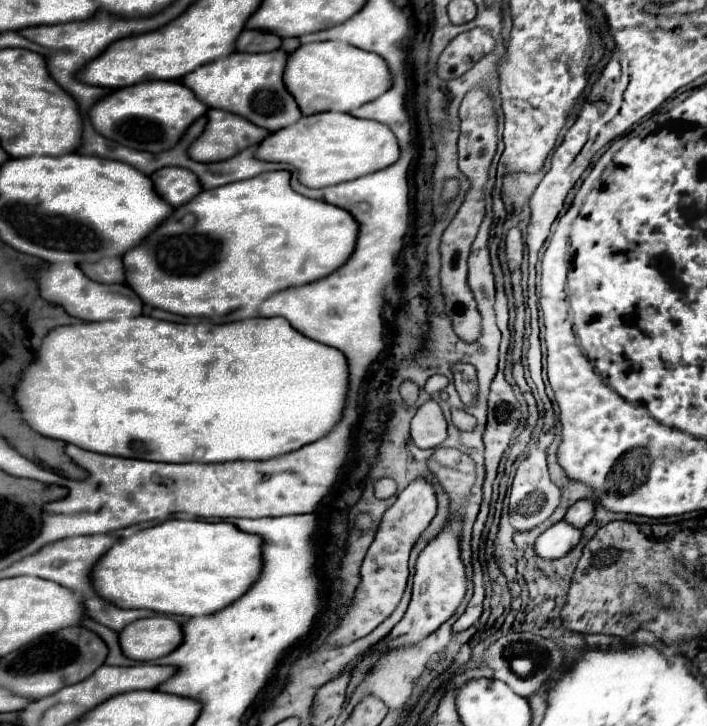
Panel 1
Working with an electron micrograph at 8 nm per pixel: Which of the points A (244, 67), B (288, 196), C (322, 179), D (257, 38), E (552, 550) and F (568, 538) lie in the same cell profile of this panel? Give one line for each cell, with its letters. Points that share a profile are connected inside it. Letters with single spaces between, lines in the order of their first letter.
A
B
C
D
E F

